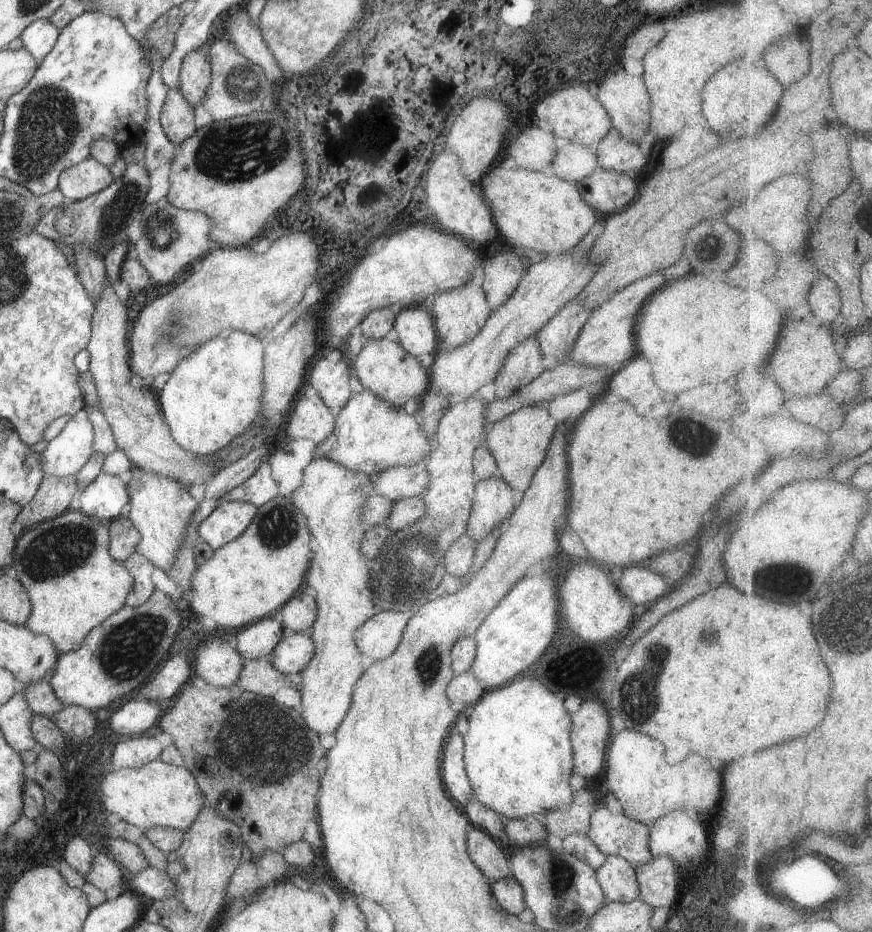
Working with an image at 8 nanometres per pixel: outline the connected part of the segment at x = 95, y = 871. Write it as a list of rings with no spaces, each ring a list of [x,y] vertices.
[[[101,849],[94,855],[92,870],[86,874],[85,882],[93,884],[98,890],[110,890],[126,882],[127,873]]]

